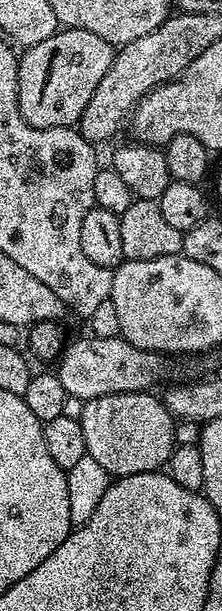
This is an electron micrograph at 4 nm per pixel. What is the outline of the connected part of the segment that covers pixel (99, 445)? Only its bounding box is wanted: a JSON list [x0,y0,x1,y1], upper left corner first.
[78,392,176,478]

